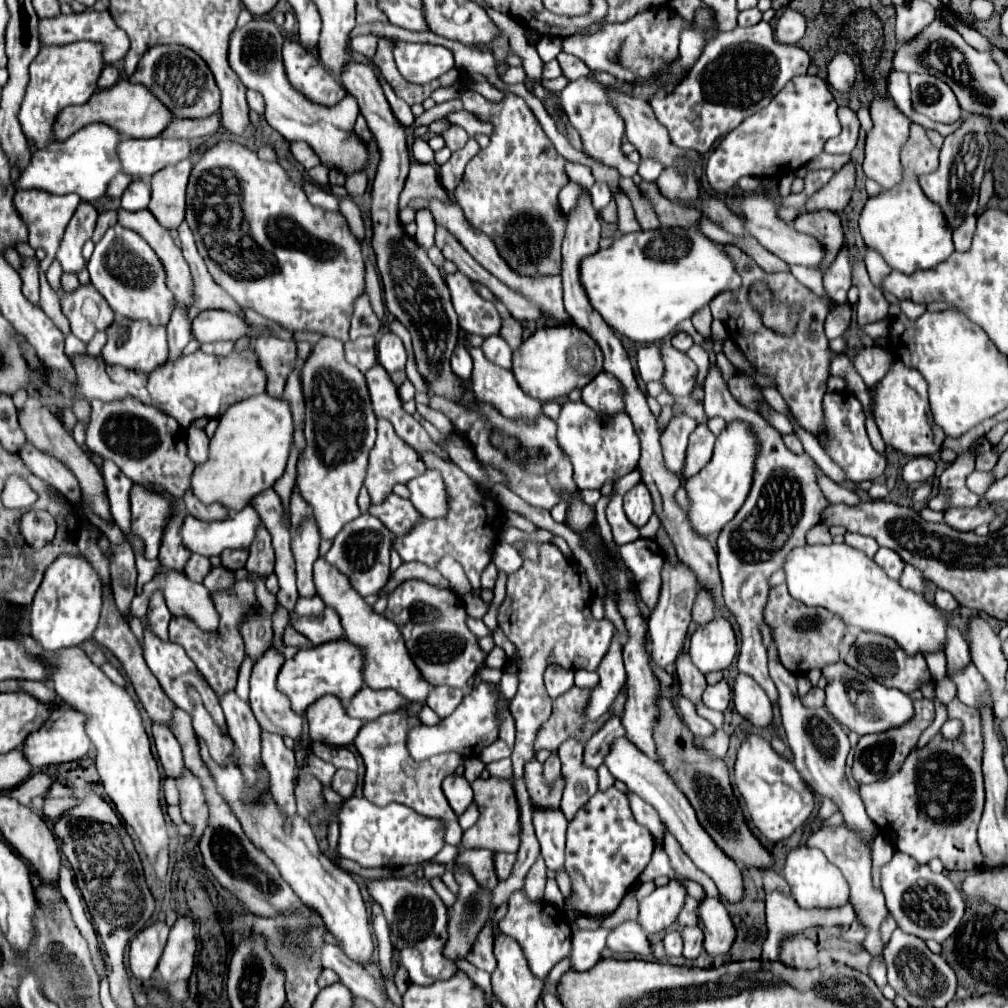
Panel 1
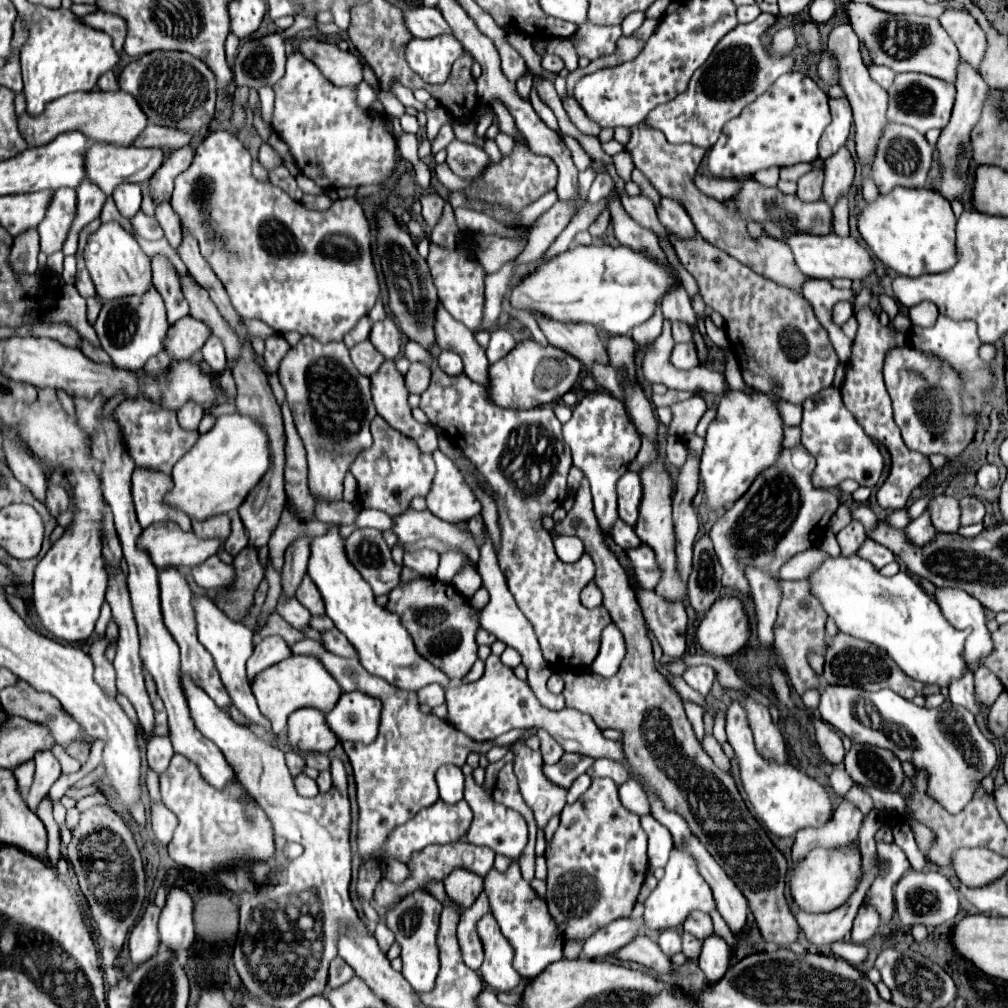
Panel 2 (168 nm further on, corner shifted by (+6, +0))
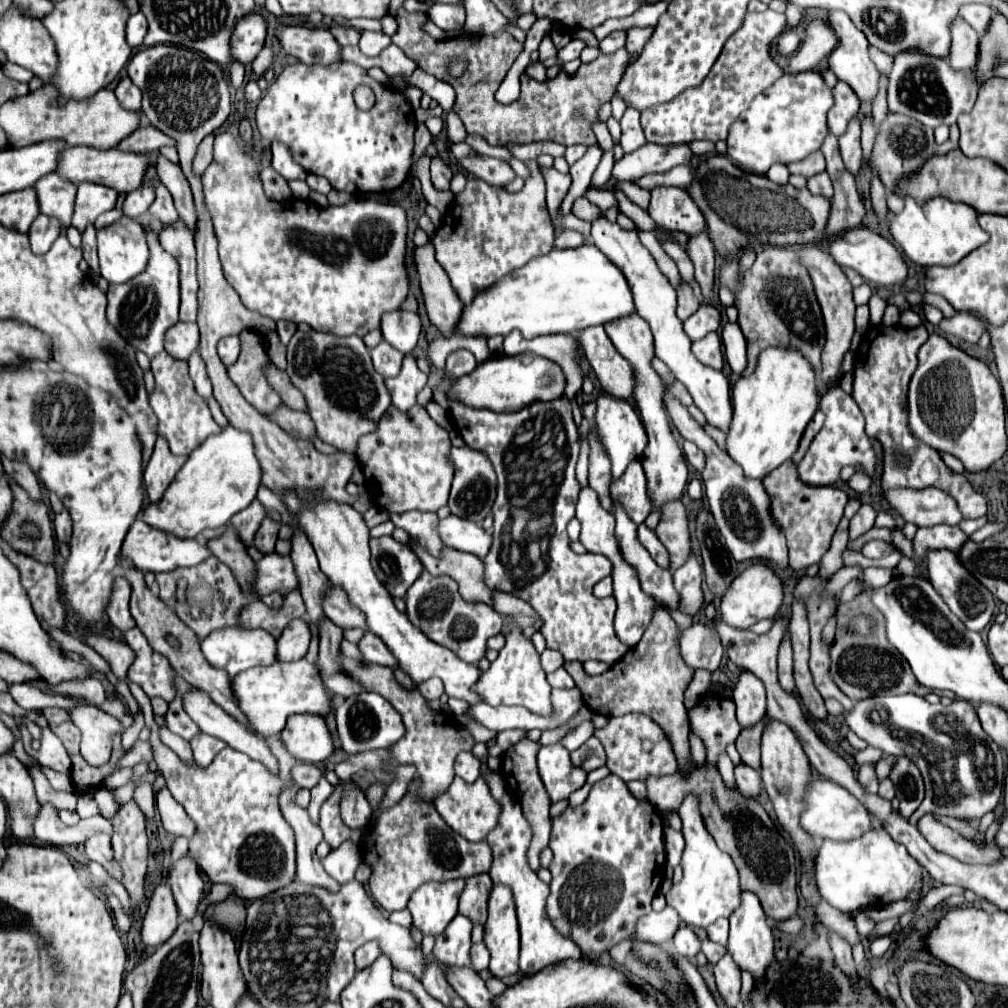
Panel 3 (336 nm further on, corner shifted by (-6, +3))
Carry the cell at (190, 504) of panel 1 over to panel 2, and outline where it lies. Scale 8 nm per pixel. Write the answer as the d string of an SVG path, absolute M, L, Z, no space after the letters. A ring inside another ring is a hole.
M226 514L214 516L204 522L192 522L192 528L200 538L218 538L220 550L224 550L224 540L228 540L228 532L230 532L230 518Z

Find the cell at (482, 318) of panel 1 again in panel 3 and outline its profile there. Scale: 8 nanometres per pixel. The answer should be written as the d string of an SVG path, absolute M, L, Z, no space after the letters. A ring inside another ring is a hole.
M526 161L526 167L530 169L530 177L526 179L524 189L518 193L506 193L502 187L490 187L486 181L470 179L466 189L460 195L456 195L450 211L444 215L440 229L432 237L436 249L436 261L448 273L452 287L464 305L470 305L478 293L490 289L502 277L524 267L532 257L540 257L552 249L554 227L550 223L550 215L544 201L544 193L546 193L544 177L536 161Z

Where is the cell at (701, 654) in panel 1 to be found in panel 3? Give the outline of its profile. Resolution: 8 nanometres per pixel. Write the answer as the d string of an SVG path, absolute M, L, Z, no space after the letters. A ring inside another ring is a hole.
M754 563L744 573L740 573L736 581L732 581L728 593L722 597L720 619L734 629L750 629L762 619L774 619L778 607L782 605L782 593L782 583L774 571L762 563Z

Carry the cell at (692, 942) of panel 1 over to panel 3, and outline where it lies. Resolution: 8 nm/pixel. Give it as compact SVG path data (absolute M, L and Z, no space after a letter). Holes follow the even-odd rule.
M704 939L704 941L702 941L702 953L706 955L706 959L708 959L712 965L716 965L716 961L726 953L726 947L722 947L722 945L718 945L718 943L710 941L710 939Z

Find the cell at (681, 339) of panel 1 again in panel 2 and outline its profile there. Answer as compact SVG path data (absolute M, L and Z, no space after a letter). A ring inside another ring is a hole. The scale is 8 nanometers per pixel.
M672 324L672 336L674 336L674 342L690 342L692 328L688 328L688 324Z

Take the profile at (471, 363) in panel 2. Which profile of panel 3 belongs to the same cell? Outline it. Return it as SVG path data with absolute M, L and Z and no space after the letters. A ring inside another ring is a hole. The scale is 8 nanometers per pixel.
M432 243L416 247L414 263L420 277L420 289L424 295L424 305L430 321L440 329L444 337L456 333L456 325L462 317L464 303L458 299L456 291L450 285L450 279L442 265L434 259Z

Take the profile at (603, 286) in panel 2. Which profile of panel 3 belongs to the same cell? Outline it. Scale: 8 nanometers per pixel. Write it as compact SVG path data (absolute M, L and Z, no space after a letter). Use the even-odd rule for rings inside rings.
M594 245L578 249L552 249L544 257L528 261L498 285L486 289L464 309L458 333L508 335L518 329L526 339L550 333L576 333L586 327L606 325L636 313L630 285L624 273Z

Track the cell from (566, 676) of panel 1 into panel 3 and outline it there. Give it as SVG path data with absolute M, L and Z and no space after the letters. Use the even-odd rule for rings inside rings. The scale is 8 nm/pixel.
M564 667L556 669L554 673L550 673L548 675L548 681L550 681L552 687L562 687L562 689L572 689L574 687L574 679L566 673Z

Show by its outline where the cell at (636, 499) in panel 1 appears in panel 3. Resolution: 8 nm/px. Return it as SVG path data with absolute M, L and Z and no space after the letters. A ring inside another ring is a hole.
M632 461L624 471L624 477L610 485L610 495L620 497L624 509L628 509L634 523L642 523L648 517L648 495L646 495L646 477L640 461Z

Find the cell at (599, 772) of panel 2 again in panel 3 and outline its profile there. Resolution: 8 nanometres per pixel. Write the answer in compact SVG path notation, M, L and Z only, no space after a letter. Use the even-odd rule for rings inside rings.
M628 715L628 717L610 717L608 725L604 729L596 729L594 737L604 745L608 761L606 767L610 773L618 775L624 781L642 779L646 781L648 775L668 775L676 771L676 757L672 753L672 747L668 745L668 739L664 737L662 729L648 719L640 715Z

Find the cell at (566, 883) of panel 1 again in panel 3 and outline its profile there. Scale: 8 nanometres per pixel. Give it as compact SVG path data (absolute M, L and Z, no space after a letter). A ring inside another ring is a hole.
M585 783L585 785L582 788L572 793L568 798L569 805L575 807L579 804L582 804L587 798L591 788L592 786L590 784Z

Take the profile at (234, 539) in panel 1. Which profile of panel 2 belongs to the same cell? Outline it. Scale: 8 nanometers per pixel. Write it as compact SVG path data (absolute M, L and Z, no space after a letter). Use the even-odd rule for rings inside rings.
M156 522L142 530L140 540L136 540L140 550L146 550L152 558L152 564L160 568L194 568L202 564L206 558L218 552L218 540L200 540L194 532L182 532L176 522Z

